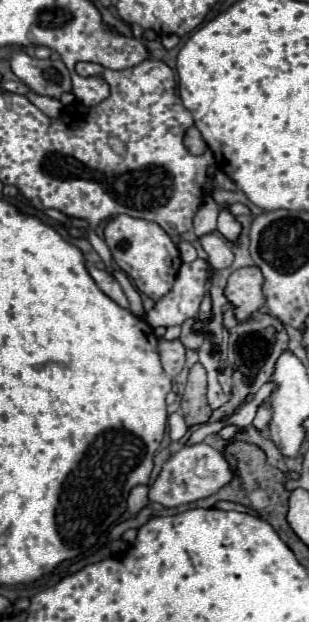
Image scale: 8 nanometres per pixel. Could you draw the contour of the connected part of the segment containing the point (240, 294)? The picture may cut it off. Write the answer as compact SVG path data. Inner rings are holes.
M245 267L245 269L237 269L231 277L229 277L229 283L225 287L227 291L227 299L235 305L235 301L243 301L243 307L235 307L235 313L241 321L247 321L251 319L251 315L257 313L257 309L265 303L263 299L263 293L261 293L261 283L263 283L263 277L259 273L257 267Z

